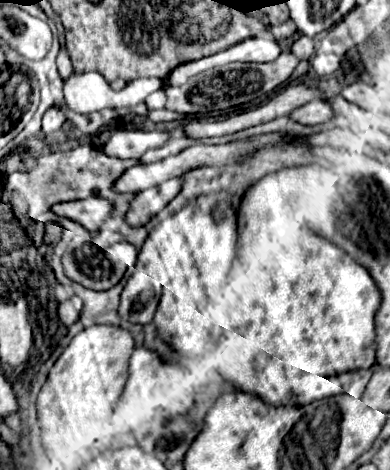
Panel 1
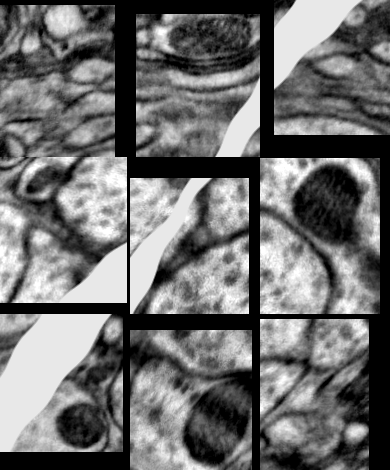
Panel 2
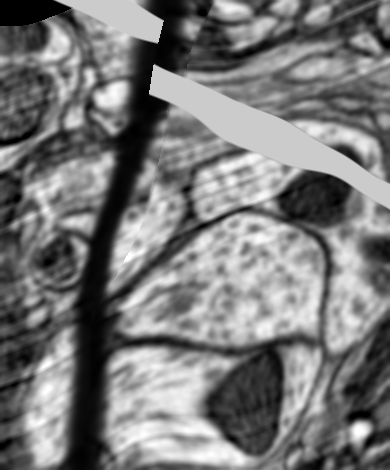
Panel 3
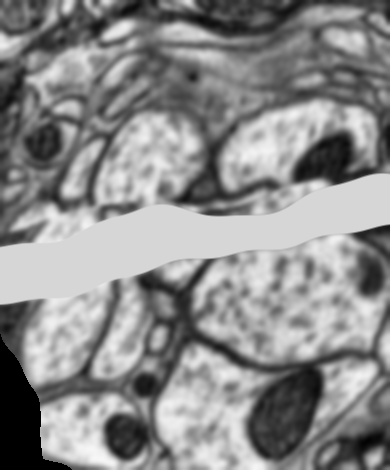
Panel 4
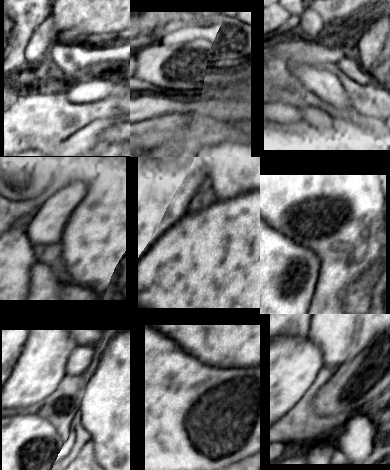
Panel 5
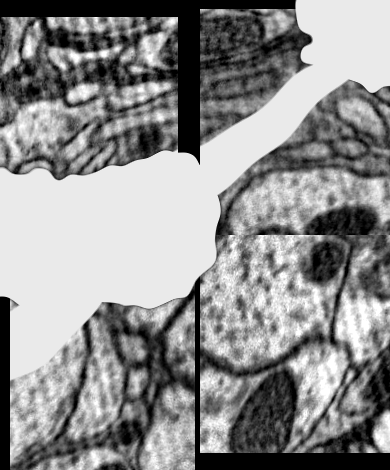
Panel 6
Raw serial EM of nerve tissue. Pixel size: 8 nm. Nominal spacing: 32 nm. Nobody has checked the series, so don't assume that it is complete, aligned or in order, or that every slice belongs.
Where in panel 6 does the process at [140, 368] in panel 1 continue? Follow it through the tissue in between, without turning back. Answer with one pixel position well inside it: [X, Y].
[101, 396]

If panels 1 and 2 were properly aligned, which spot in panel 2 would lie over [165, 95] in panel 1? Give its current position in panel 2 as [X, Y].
[153, 33]

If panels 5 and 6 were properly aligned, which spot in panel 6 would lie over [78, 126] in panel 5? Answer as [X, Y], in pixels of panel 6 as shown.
[79, 127]

